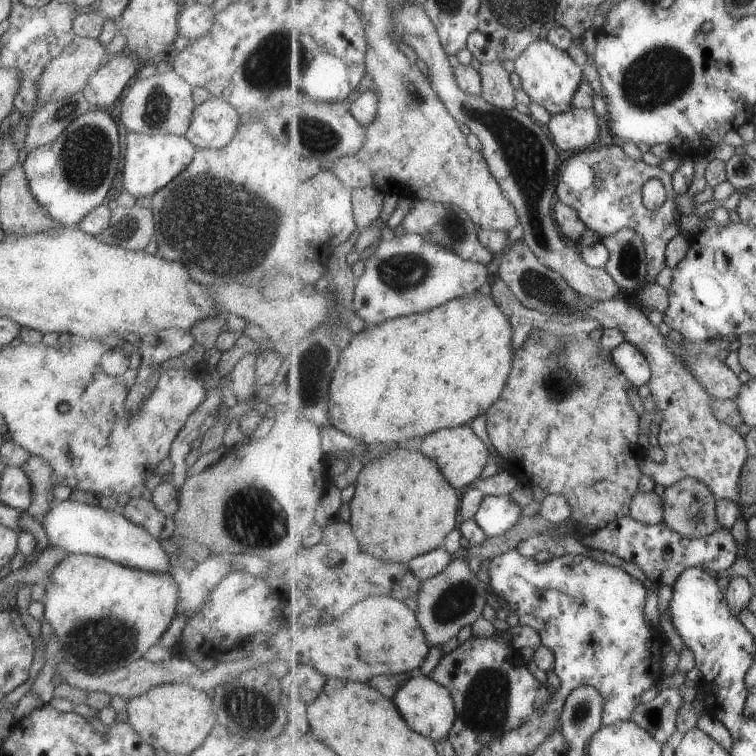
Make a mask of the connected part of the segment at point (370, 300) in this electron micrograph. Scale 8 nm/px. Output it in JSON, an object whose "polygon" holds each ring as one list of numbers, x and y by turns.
{"polygon":[[406,232,400,238,383,240,366,261,366,271,358,279,355,310,369,326,387,320,421,313,461,296,472,295,490,282,492,275,486,263,462,258,444,245,430,241,418,233]]}

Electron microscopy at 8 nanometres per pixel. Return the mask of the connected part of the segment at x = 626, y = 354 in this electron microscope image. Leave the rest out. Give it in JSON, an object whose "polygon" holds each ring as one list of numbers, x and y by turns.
{"polygon":[[626,341,618,348,615,348,611,354,622,374,626,376,636,387,649,385,653,379,654,373,652,365,642,352,633,342]]}

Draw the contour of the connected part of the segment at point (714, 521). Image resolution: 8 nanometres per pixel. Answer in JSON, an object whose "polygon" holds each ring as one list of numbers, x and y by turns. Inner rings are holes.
{"polygon":[[686,477,674,486,667,487,663,494,665,521,685,537,701,539,718,532,722,528,719,519,718,498,704,481]]}

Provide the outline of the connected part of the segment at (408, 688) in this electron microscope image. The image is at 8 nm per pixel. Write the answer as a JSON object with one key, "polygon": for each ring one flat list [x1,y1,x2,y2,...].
{"polygon":[[416,674,396,693,394,698,400,712,418,733,425,734,436,742,448,739,457,719,457,708,453,692,431,675]]}

